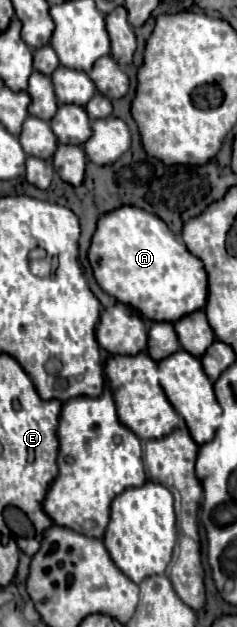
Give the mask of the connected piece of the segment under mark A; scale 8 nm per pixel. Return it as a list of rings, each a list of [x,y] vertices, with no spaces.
[[[122,206],[114,212],[104,214],[98,220],[98,228],[96,234],[92,236],[92,248],[88,256],[100,288],[110,296],[114,296],[118,302],[132,306],[148,320],[178,322],[180,318],[206,306],[208,276],[202,262],[188,252],[184,240],[176,236],[156,214],[148,214],[146,210],[134,206]]]

